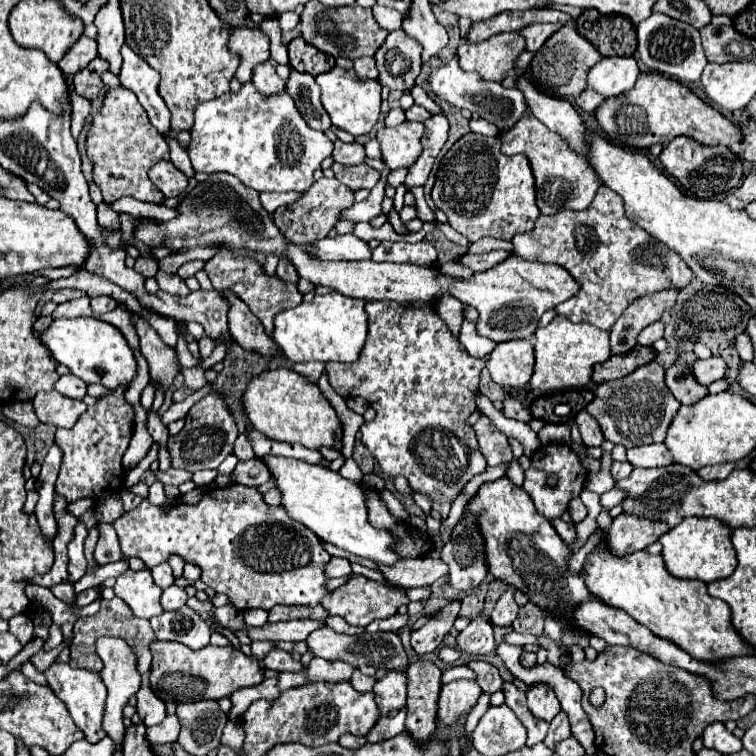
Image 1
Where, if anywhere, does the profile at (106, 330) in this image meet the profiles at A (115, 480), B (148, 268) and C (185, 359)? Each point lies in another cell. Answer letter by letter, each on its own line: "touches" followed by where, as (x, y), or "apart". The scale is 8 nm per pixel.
A: touches (118, 385)
B: apart
C: apart

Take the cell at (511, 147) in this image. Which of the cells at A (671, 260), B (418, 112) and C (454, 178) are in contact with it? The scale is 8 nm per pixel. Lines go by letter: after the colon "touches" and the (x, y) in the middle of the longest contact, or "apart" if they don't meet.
A: touches (572, 209)
B: apart
C: touches (529, 167)

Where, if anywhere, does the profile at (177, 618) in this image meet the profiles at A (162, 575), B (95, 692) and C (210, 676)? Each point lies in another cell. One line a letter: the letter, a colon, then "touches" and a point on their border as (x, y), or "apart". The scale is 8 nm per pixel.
A: apart
B: apart
C: touches (182, 644)

